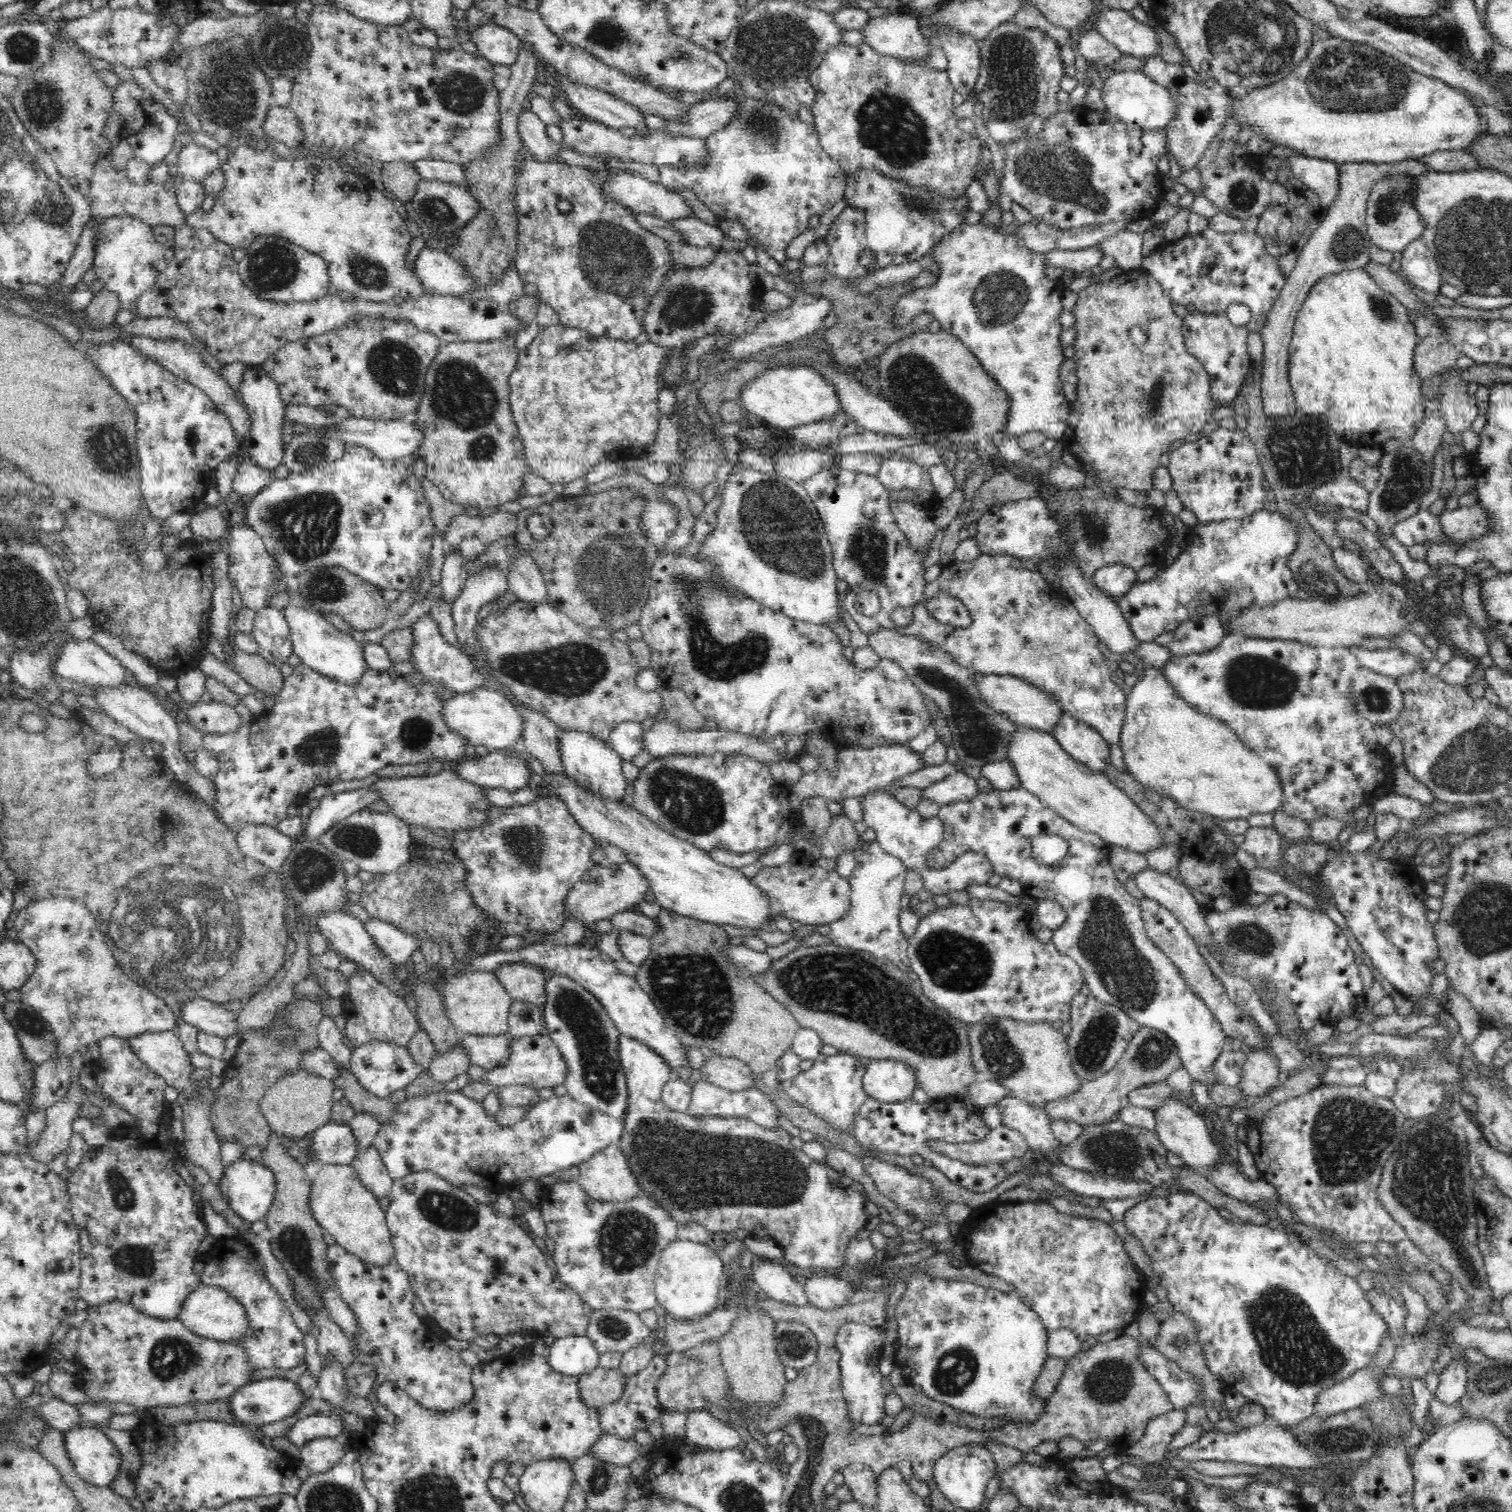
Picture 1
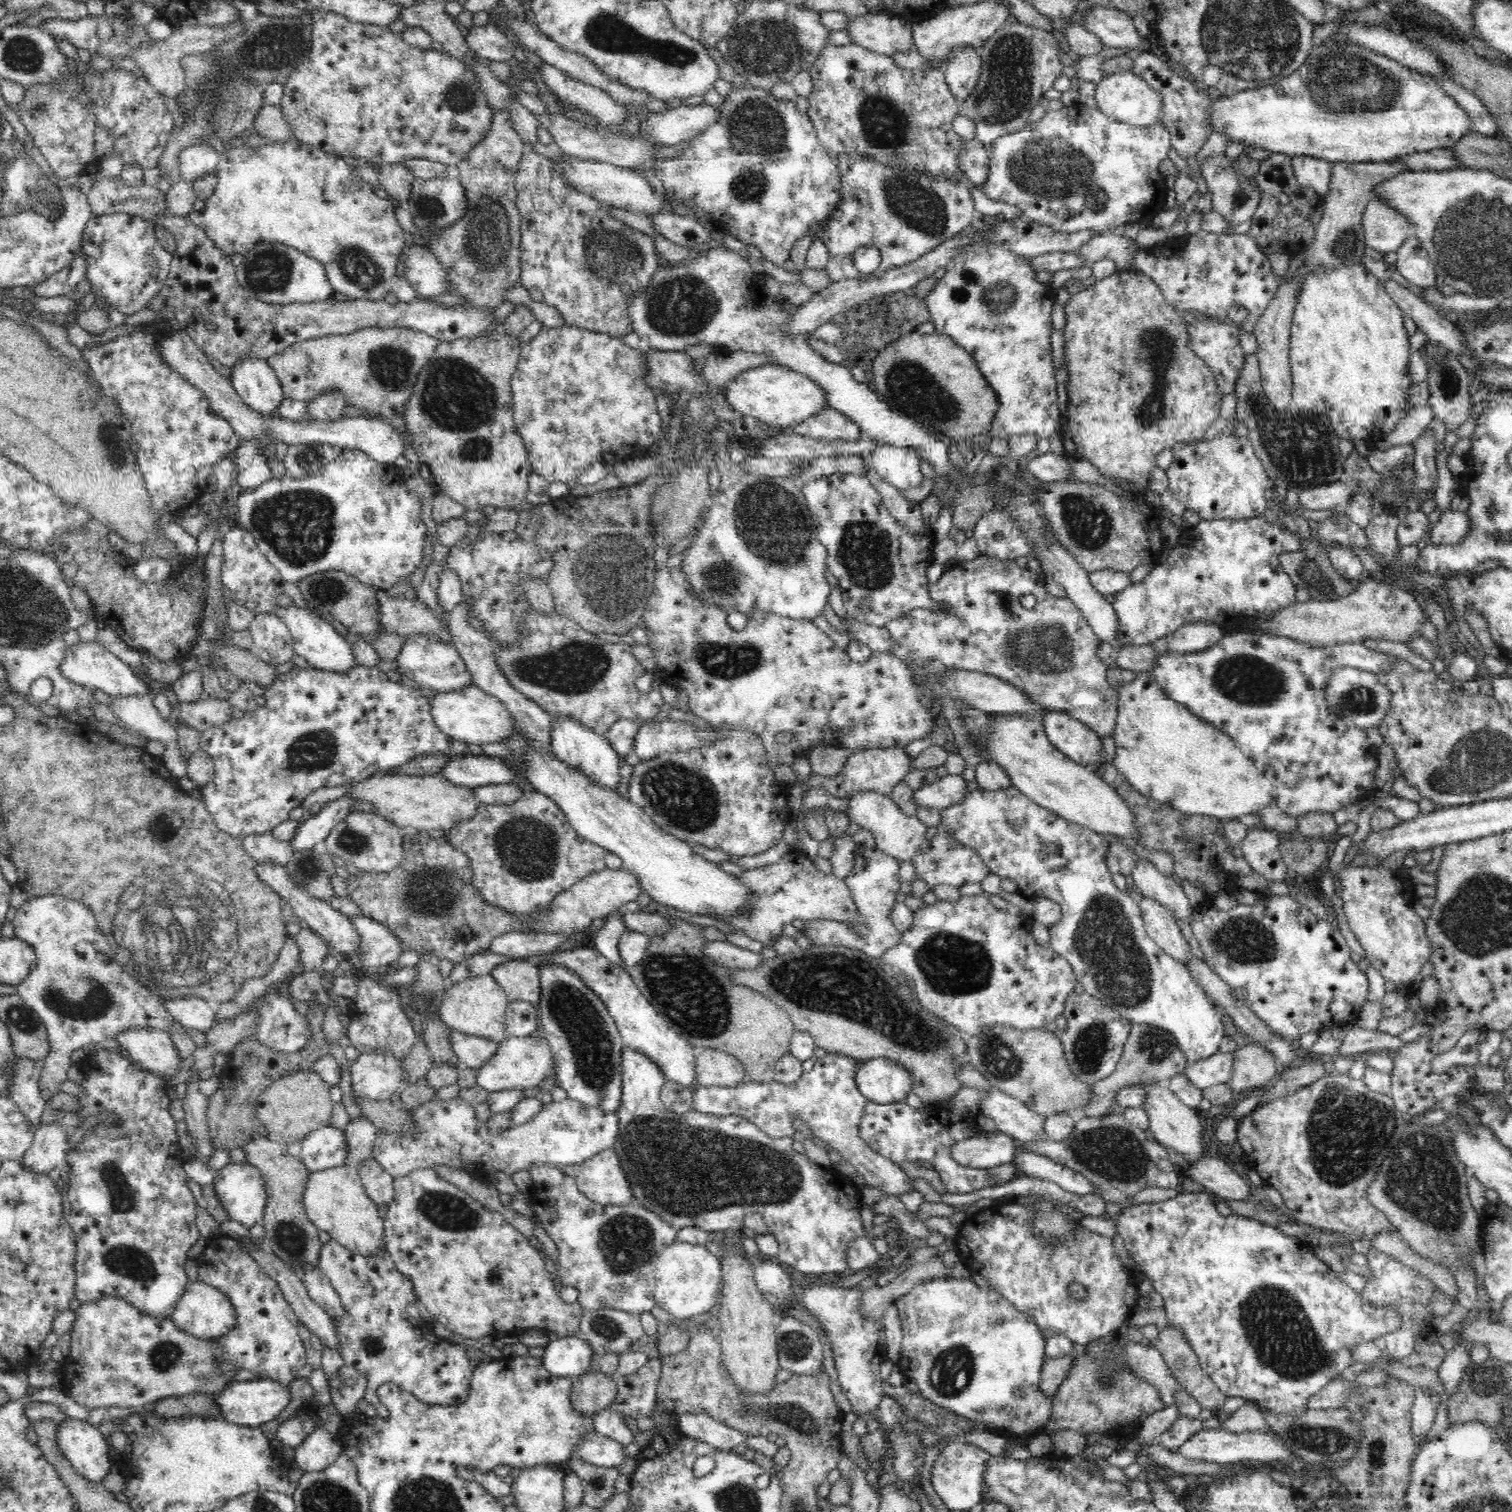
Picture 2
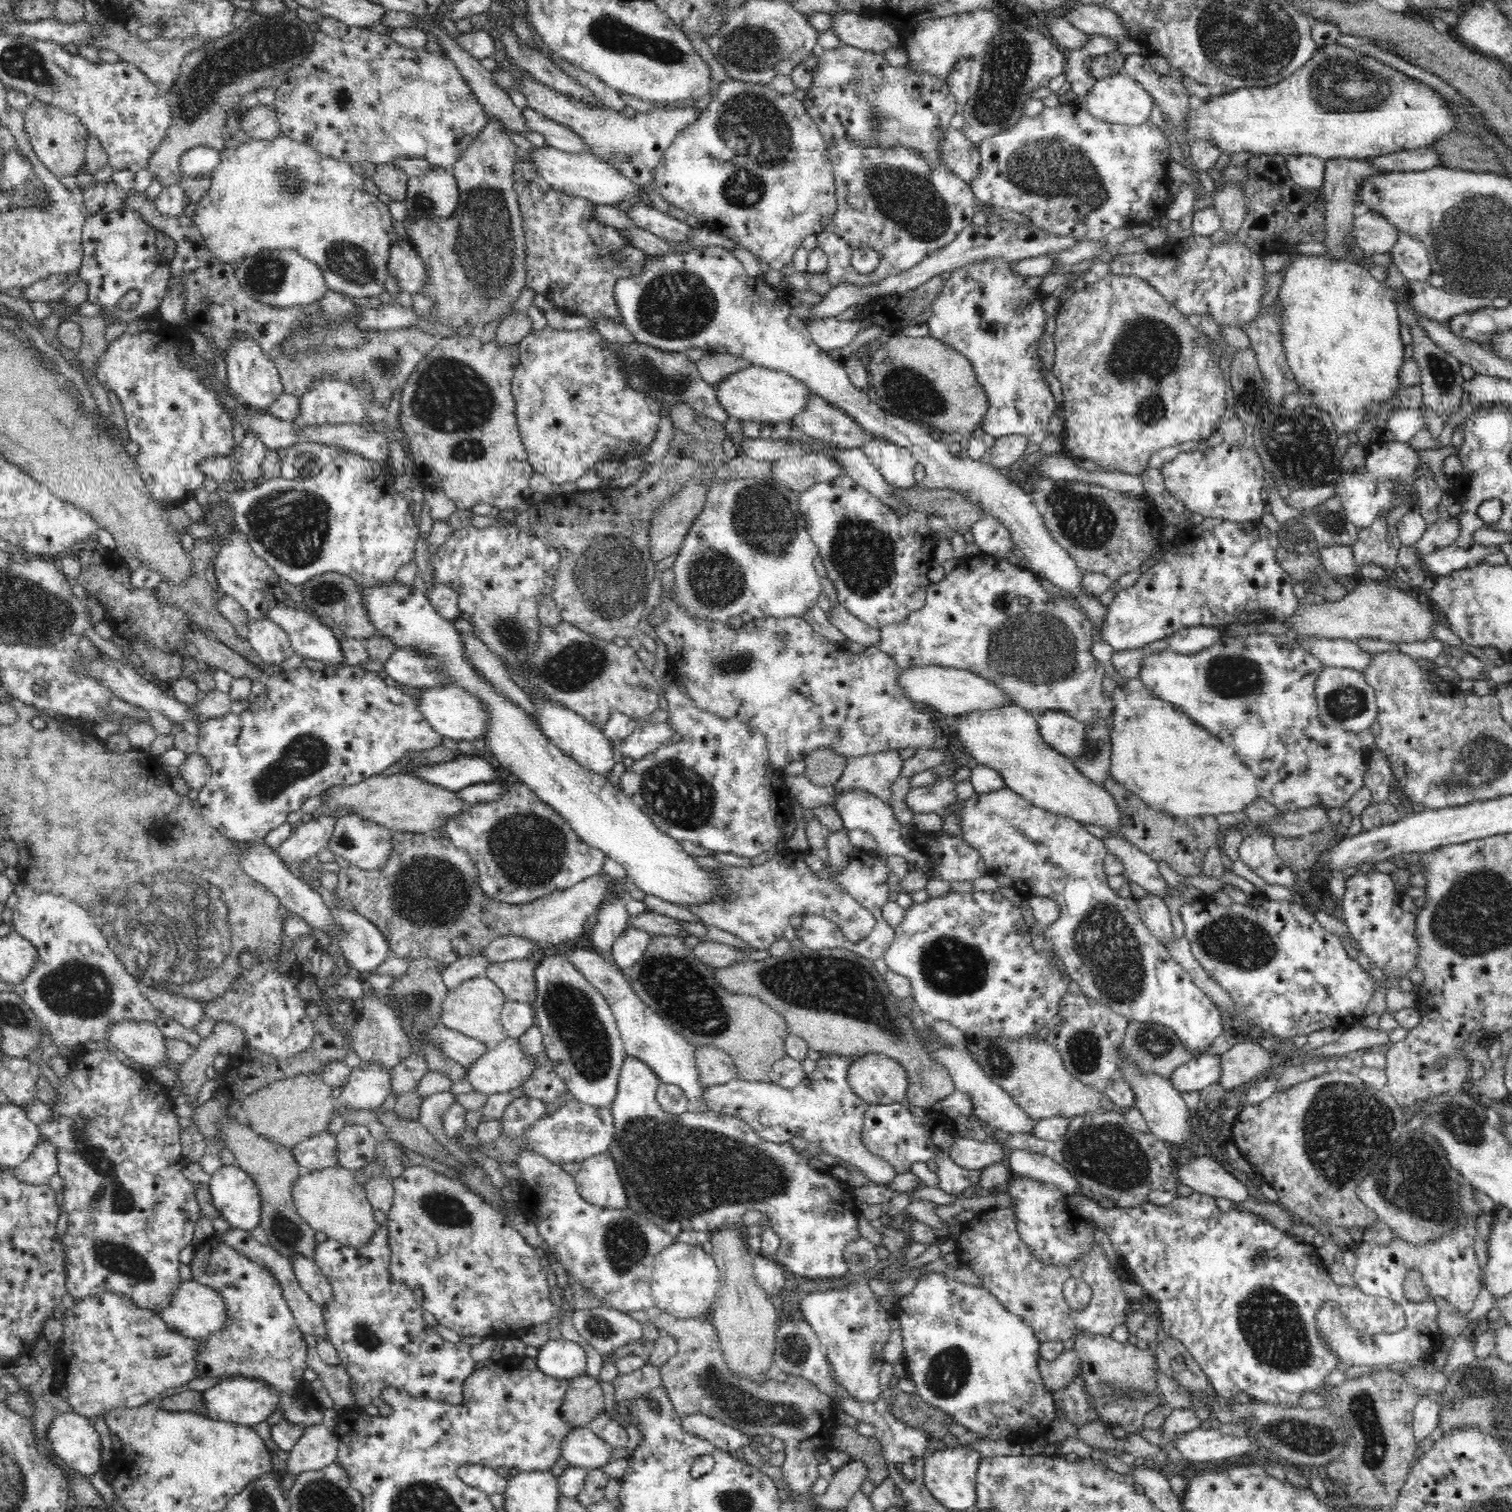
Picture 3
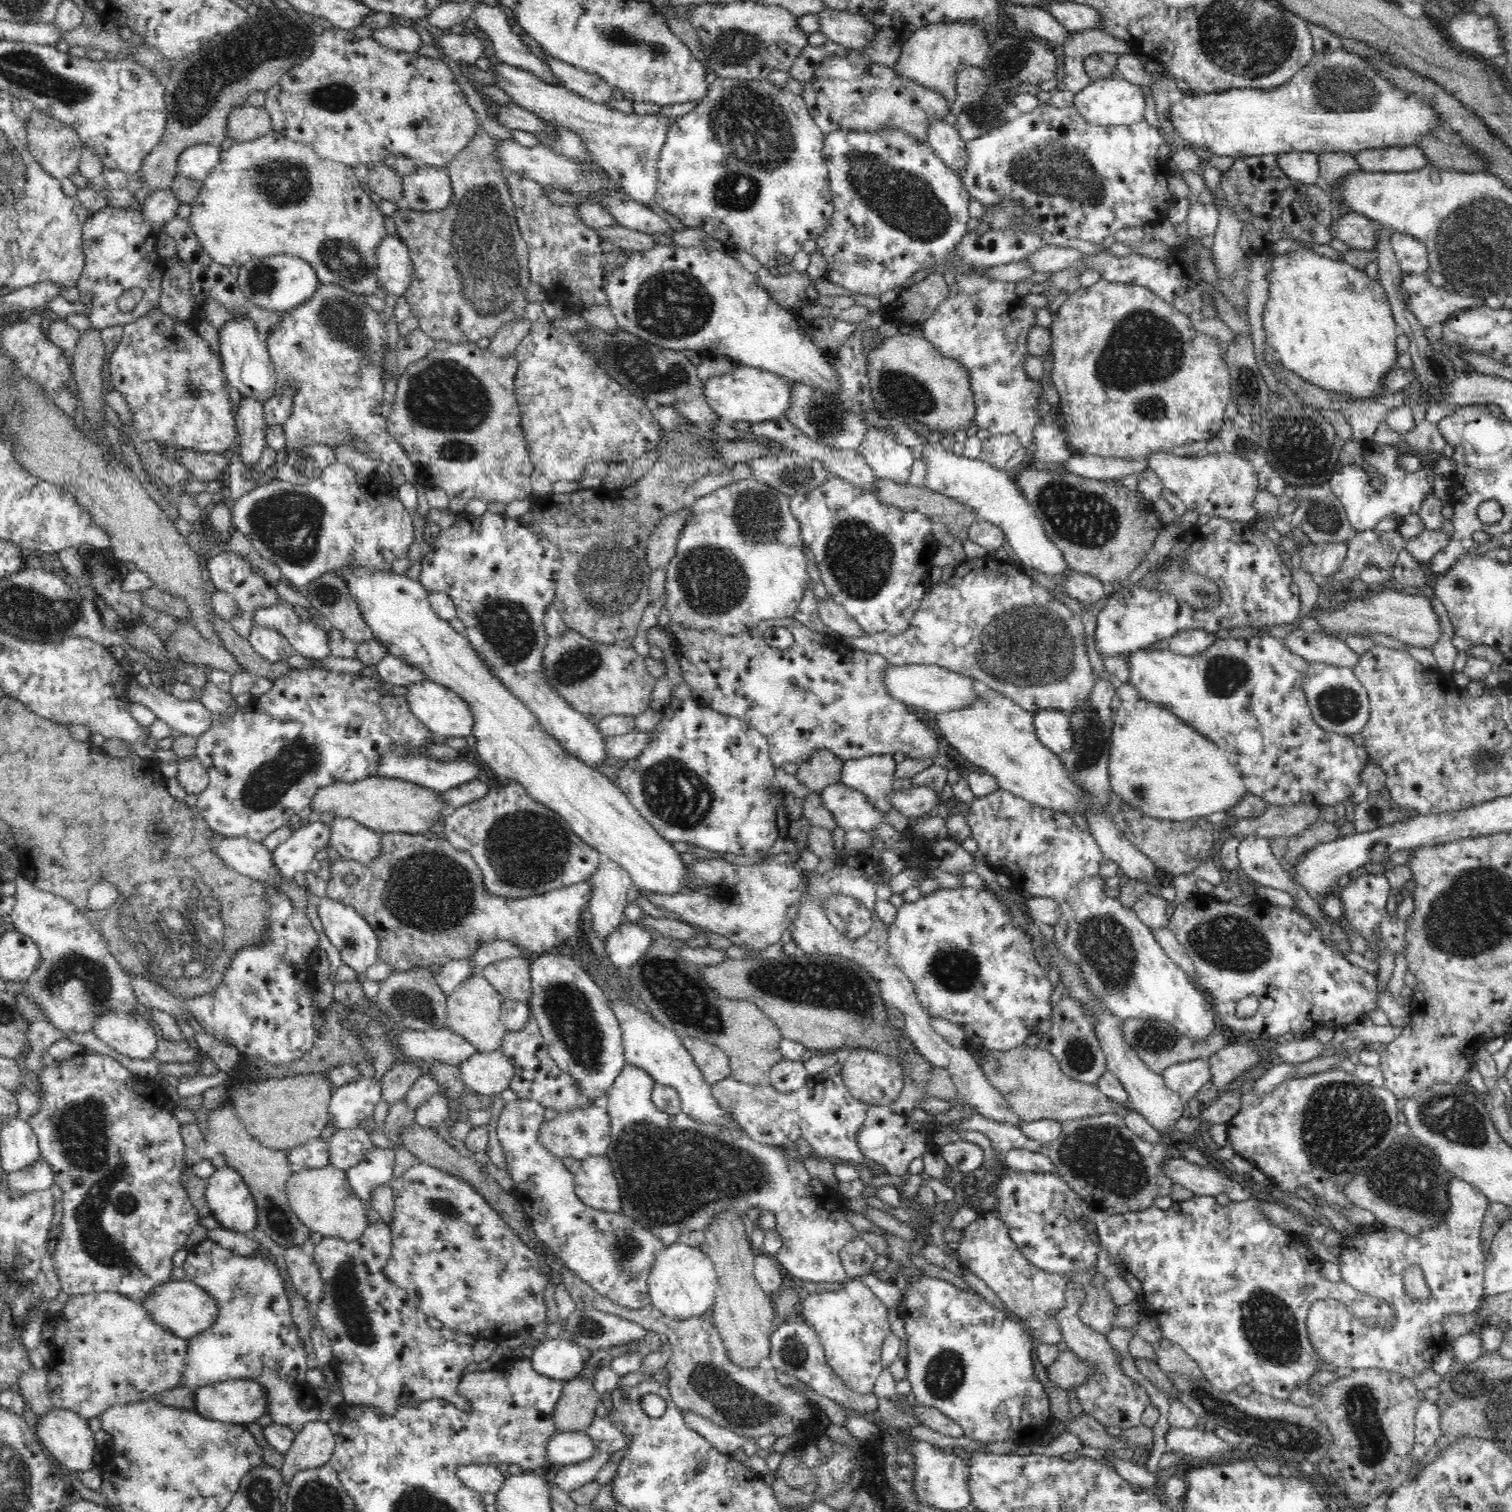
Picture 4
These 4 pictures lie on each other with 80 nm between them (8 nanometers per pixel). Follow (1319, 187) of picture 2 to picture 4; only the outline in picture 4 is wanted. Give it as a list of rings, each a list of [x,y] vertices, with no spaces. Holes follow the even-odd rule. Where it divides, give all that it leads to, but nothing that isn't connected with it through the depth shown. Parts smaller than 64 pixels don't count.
[[[1290,152],[1277,155],[1278,166],[1293,180],[1316,185],[1320,182],[1318,155],[1310,152]]]

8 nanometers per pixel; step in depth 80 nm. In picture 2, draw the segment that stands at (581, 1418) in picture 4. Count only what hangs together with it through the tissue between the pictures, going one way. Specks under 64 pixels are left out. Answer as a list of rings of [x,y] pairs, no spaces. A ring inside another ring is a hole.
[[[590,1370],[572,1377],[570,1402],[579,1414],[593,1417],[611,1405],[616,1393],[614,1375]]]

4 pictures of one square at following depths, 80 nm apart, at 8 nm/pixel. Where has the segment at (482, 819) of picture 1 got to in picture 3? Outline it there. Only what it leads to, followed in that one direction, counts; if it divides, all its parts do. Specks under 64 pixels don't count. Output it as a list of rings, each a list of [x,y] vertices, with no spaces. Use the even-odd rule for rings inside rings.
[[[396,773],[374,775],[352,786],[333,786],[325,790],[324,804],[336,804],[344,810],[352,810],[367,821],[392,830],[430,834],[446,824],[454,815],[459,815],[470,805],[457,797],[454,790],[446,790],[415,776]]]

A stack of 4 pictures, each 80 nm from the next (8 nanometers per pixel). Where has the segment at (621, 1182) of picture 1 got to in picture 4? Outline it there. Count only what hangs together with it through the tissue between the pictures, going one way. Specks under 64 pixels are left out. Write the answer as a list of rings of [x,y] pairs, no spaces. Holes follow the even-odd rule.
[[[605,1154],[590,1156],[573,1173],[575,1193],[590,1208],[620,1211],[620,1190],[614,1176],[611,1160]]]

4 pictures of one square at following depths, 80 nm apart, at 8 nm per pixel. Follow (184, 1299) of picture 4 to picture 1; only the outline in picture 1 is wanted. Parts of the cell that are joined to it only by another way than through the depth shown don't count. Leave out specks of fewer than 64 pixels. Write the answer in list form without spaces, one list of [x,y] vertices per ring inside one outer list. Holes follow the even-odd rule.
[[[204,1283],[198,1284],[187,1294],[177,1319],[194,1334],[222,1342],[237,1343],[238,1339],[245,1339],[251,1335],[251,1321],[242,1304],[220,1287]]]

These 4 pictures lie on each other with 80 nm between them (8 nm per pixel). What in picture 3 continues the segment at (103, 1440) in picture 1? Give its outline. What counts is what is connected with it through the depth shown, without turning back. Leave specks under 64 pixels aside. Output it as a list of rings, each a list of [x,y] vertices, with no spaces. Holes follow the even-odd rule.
[[[59,1411],[47,1436],[56,1456],[74,1472],[89,1478],[103,1471],[100,1435],[89,1418],[74,1411]]]

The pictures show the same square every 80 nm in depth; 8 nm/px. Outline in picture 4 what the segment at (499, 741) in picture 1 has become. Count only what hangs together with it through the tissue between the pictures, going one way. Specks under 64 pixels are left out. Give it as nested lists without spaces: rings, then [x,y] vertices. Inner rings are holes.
[[[432,681],[415,682],[405,686],[408,692],[405,694],[406,700],[408,701],[409,707],[411,708],[412,714],[422,724],[425,724],[432,733],[441,734],[442,736],[468,736],[471,734],[473,729],[473,714],[471,713],[469,704],[465,699],[460,698],[454,691],[446,689]]]

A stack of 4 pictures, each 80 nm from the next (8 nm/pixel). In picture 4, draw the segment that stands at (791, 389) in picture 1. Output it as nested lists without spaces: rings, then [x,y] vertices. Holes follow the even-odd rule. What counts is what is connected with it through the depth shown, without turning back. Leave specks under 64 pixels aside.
[[[740,366],[736,370],[722,376],[710,377],[703,381],[703,391],[707,403],[720,419],[749,423],[769,421],[781,417],[791,405],[791,383],[784,376],[752,368]]]

